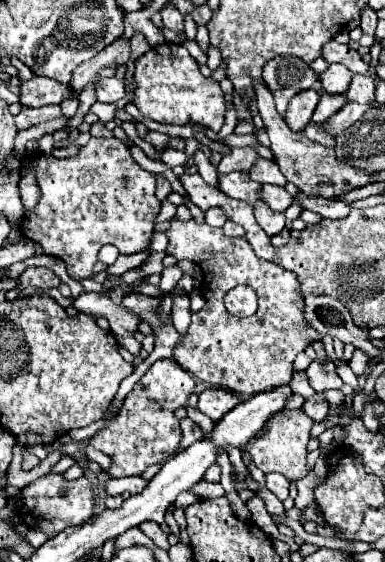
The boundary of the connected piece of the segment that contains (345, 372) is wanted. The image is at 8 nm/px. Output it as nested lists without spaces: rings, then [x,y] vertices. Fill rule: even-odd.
[[[342,363],[341,366],[337,366],[336,372],[343,382],[345,384],[349,384],[354,390],[357,391],[357,393],[363,390],[363,388],[359,387],[356,380],[356,375],[353,373],[348,364]]]

